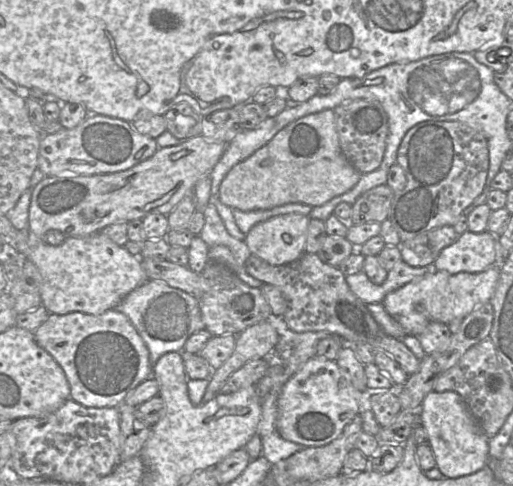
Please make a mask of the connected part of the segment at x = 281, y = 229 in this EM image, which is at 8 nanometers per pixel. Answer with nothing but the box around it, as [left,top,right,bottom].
[245,213,309,266]

